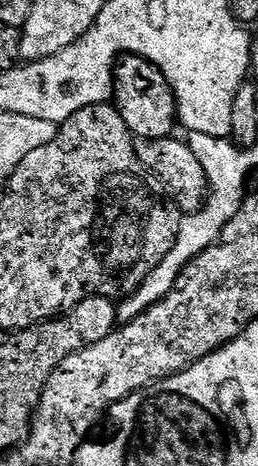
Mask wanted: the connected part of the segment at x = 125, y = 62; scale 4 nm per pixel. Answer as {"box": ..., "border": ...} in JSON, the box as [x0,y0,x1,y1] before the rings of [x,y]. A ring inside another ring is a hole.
{"box":[111,54,179,140],"border":[[[125,54],[118,59],[113,69],[113,94],[111,103],[119,110],[127,130],[137,140],[158,140],[174,135],[179,109],[177,96],[161,69],[141,56]]]}

